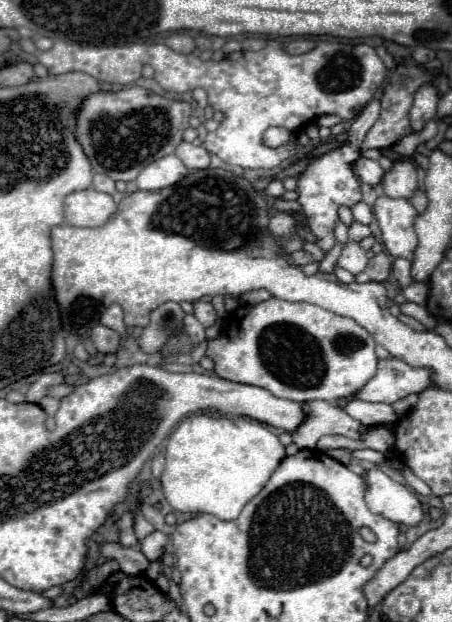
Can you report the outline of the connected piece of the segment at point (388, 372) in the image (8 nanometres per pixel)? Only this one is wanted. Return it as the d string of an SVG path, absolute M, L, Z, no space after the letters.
M384 359L384 361L378 361L378 373L372 377L372 381L368 381L354 397L372 401L372 403L394 403L398 399L404 399L410 393L422 393L428 387L432 387L432 369L410 367L400 359Z

